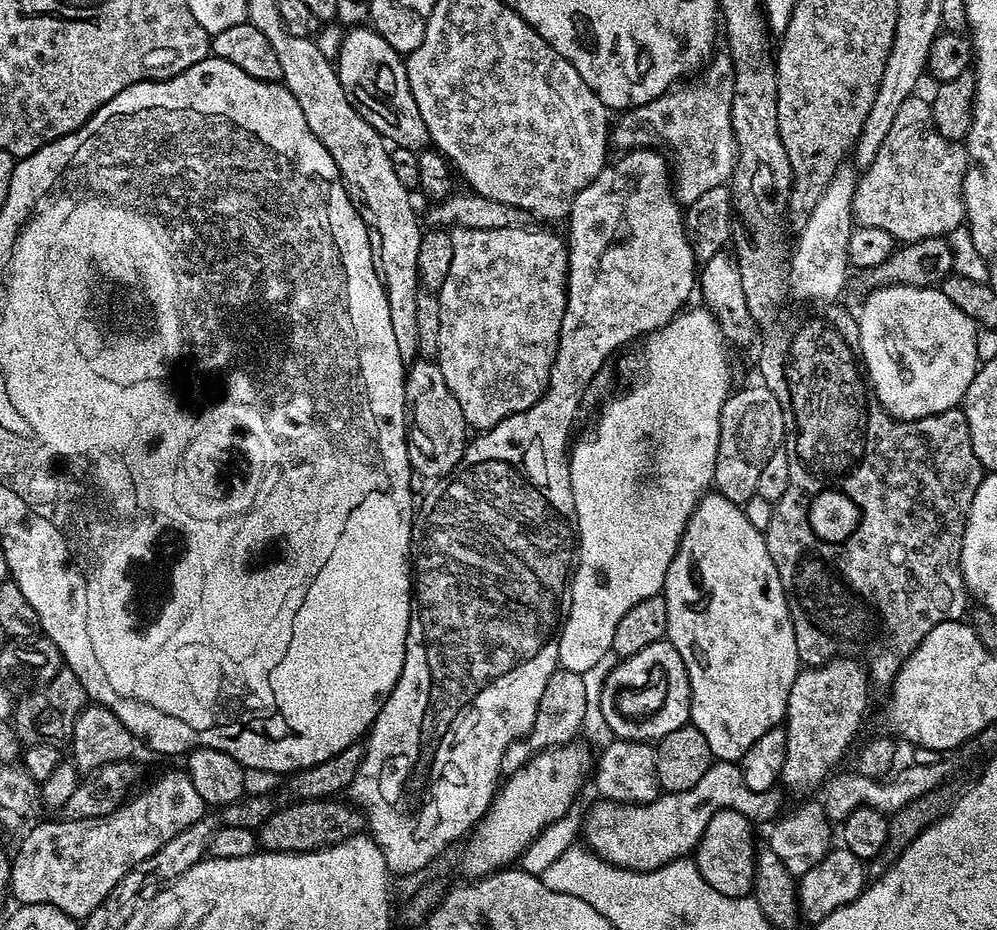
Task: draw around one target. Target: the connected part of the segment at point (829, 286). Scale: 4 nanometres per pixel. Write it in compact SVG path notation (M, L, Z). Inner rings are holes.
M843 164L835 172L830 185L815 204L814 210L803 221L802 250L799 253L791 253L788 290L794 300L801 296L817 296L820 302L827 302L843 292L848 272L850 273L848 250L849 240L854 231L852 204L855 194L857 197L857 169L853 165Z

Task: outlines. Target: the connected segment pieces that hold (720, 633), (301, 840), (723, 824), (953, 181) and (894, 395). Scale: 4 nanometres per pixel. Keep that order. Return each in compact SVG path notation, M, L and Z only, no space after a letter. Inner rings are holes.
M719 494L704 496L696 505L694 514L684 531L684 537L680 539L680 548L674 554L670 562L670 570L666 574L663 598L666 602L666 614L668 615L669 644L673 644L682 654L682 662L688 671L688 681L692 687L692 714L691 724L698 730L702 730L702 738L706 738L706 746L710 746L713 757L720 762L738 762L762 738L770 729L783 725L788 714L788 699L794 686L796 676L801 672L800 650L795 642L794 626L791 620L791 610L788 609L787 595L784 593L782 582L779 580L778 570L774 566L774 558L770 558L770 550L765 533L758 531L750 518L746 518L741 505L730 502Z
M340 798L302 800L289 803L289 808L277 807L271 818L258 829L258 844L266 852L317 852L319 848L331 848L351 836L365 831L363 812L351 803L343 804Z
M727 808L710 818L710 826L706 826L702 838L696 843L696 868L718 894L746 896L753 891L757 845L752 844L752 829L754 824L748 817Z
M915 94L906 98L902 106L899 107L896 121L892 127L890 127L890 132L886 135L886 140L882 142L877 157L874 158L873 164L866 169L862 176L862 198L864 194L865 208L863 223L869 228L881 228L882 230L886 230L900 242L925 240L926 238L934 238L935 236L947 237L949 232L954 231L955 228L961 227L966 220L964 215L964 179L968 173L968 165L970 163L968 149L963 143L947 140L943 134L936 131L935 127L929 126L932 124L932 110L929 101L927 99L923 100L920 96L920 94Z
M889 284L875 287L872 291L860 308L860 316L858 312L858 352L874 399L898 420L917 420L957 407L968 392L981 359L980 348L976 345L978 325L962 314L962 310L958 310L958 306L954 306L954 302L950 302L939 287L915 288L905 284Z

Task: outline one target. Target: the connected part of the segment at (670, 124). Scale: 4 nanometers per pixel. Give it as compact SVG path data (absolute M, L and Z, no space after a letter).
M717 51L712 59L707 61L706 67L699 73L698 79L700 81L690 85L689 88L673 87L671 90L663 92L657 100L637 104L635 108L627 109L621 115L624 117L617 124L615 121L610 128L610 144L613 149L650 148L667 153L670 157L670 172L674 177L676 199L684 206L693 204L696 199L702 197L702 194L714 187L727 185L730 181L728 179L734 176L738 168L736 134L732 129L732 99L736 82L732 57L727 51Z

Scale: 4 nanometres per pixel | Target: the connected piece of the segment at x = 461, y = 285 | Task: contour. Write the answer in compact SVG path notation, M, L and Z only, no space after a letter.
M534 226L520 229L466 229L453 228L452 245L454 258L450 262L450 274L446 274L446 282L442 282L438 293L440 298L440 325L438 326L438 350L435 361L446 378L446 384L458 398L458 406L462 406L462 414L466 418L469 429L487 430L498 426L507 416L518 414L530 406L534 406L544 397L552 374L552 363L556 360L556 351L560 345L562 318L568 301L568 245L552 232L539 232Z

